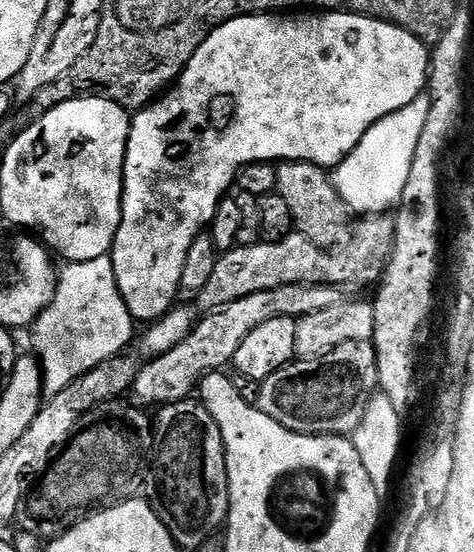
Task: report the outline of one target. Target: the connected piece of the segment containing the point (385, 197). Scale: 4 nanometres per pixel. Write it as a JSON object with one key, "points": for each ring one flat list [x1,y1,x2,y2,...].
{"points":[[423,94,408,102,408,106,380,118,380,122,373,124,368,134,360,138,356,150,352,150,352,154,333,169,334,189,351,213,363,217,386,214,401,200,404,186,408,186,408,170,412,170,416,142,420,142,424,122,428,122,429,109,430,97]]}

